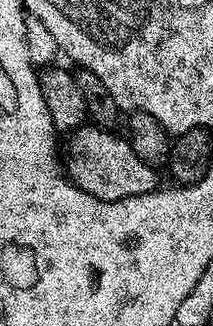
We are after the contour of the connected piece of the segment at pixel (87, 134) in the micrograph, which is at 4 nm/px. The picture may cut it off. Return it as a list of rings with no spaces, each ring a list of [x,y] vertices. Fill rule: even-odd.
[[[88,122],[83,128],[76,129],[67,137],[68,156],[66,152],[66,175],[73,184],[77,184],[86,194],[94,194],[99,200],[121,200],[138,194],[157,191],[157,169],[142,162],[134,154],[131,139],[123,135],[115,136],[112,130],[101,130]]]

